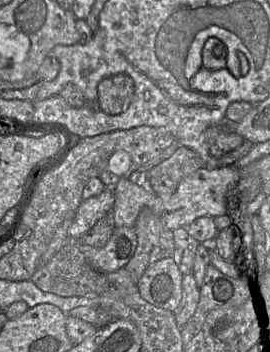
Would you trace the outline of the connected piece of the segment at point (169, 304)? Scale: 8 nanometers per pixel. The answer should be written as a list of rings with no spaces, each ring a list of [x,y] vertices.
[[[172,257],[163,258],[144,271],[137,287],[145,301],[174,312],[182,297],[182,277]]]

